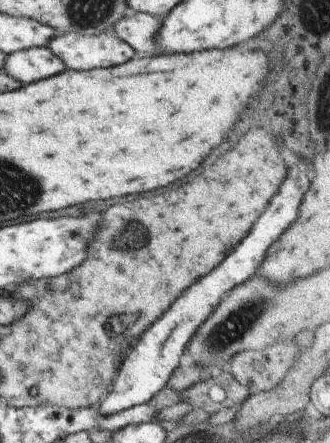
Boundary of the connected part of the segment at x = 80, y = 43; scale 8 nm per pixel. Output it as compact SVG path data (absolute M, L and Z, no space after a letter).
M114 30L98 36L69 32L54 37L47 47L64 61L68 69L75 71L121 65L132 59L135 51Z

